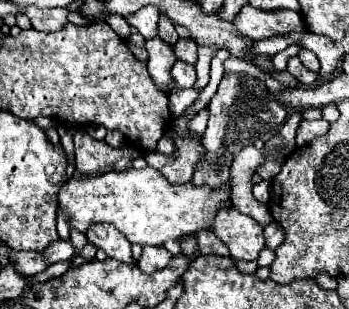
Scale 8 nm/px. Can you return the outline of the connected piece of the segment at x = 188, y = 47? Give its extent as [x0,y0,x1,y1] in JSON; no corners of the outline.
[174,39,198,63]

